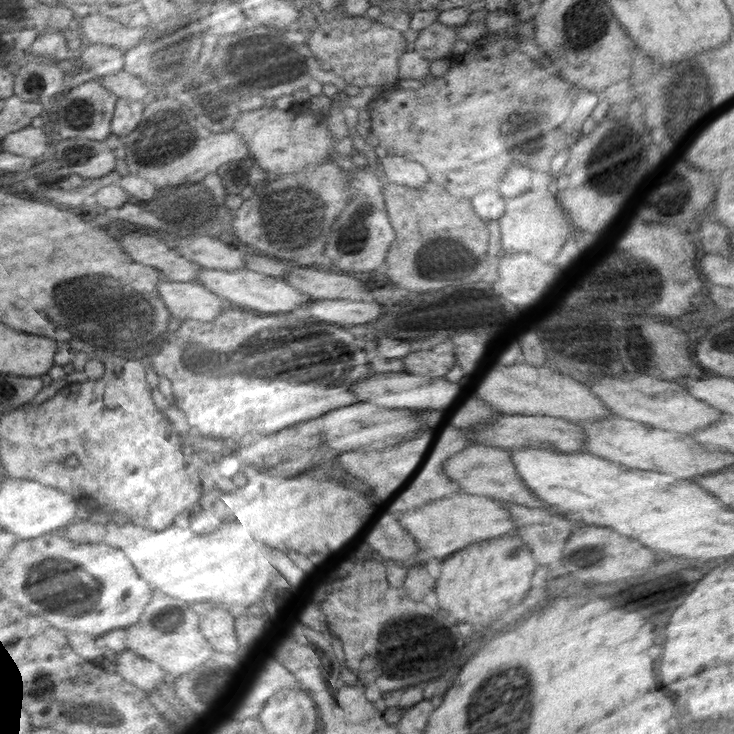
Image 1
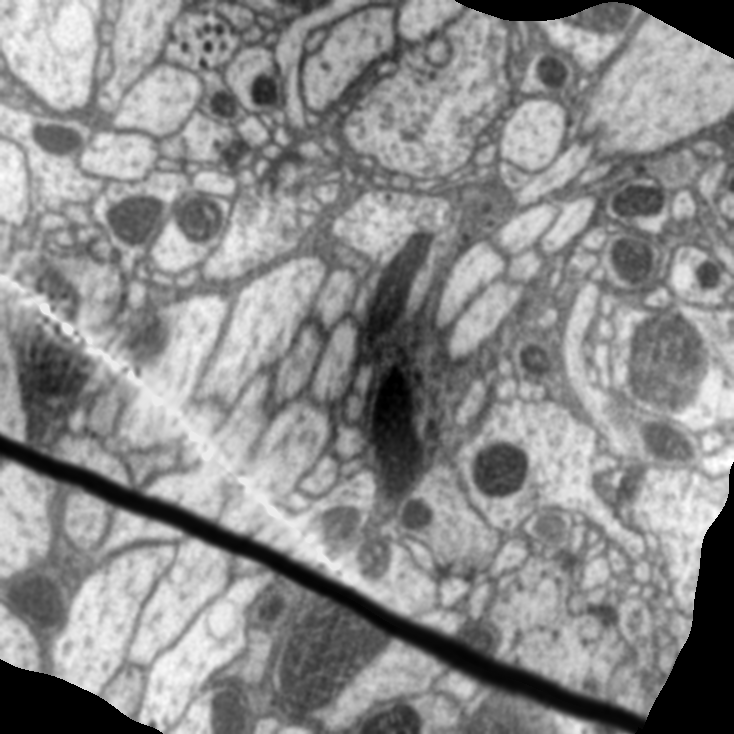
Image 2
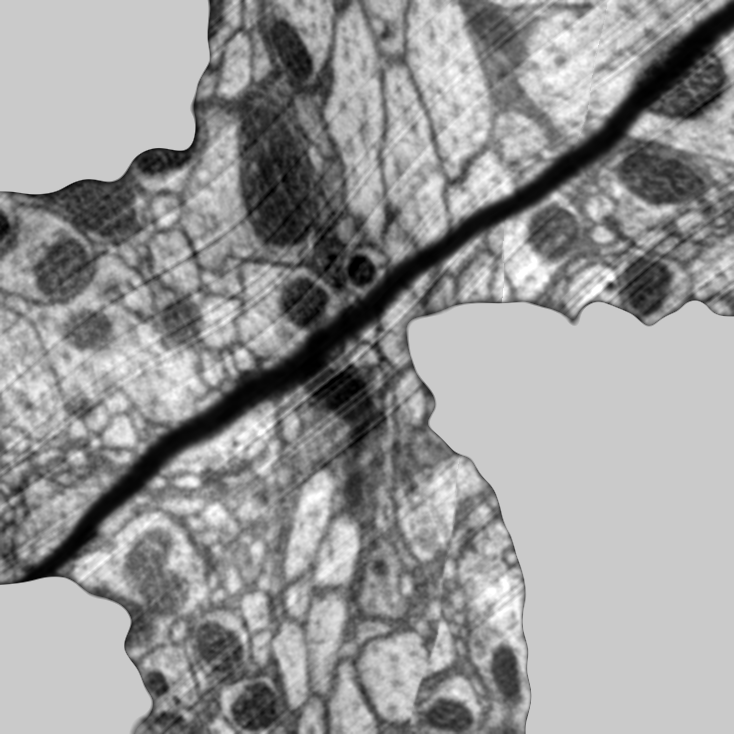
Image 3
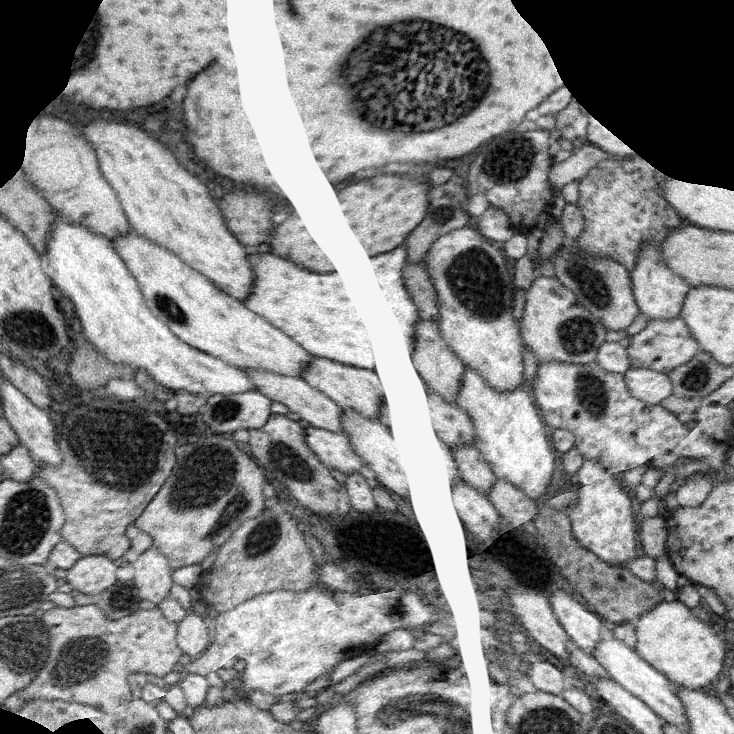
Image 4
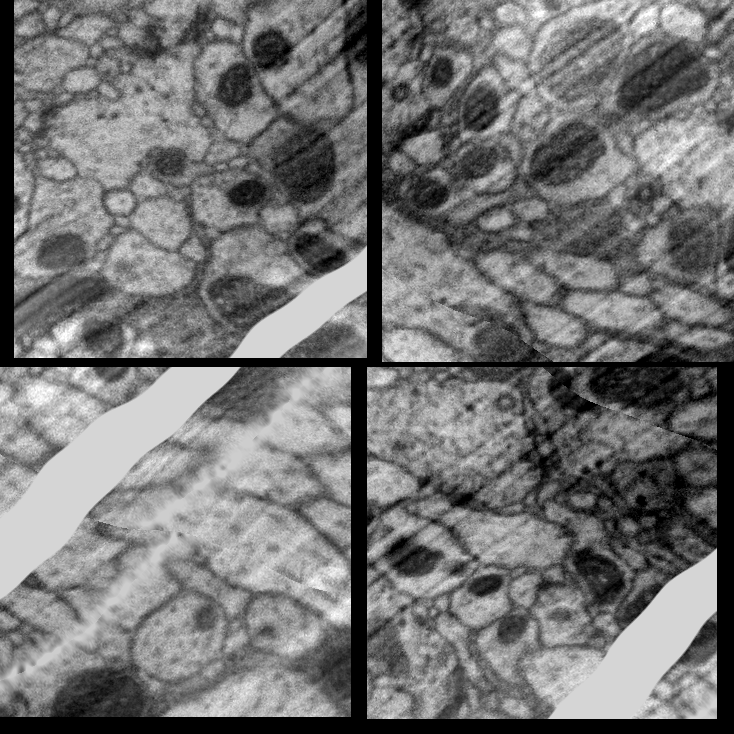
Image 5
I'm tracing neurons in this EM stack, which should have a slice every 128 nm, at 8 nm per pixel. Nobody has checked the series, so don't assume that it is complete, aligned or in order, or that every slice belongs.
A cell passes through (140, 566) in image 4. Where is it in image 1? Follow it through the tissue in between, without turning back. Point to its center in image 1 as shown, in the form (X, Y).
(536, 226)

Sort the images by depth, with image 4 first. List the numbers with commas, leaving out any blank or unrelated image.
4, 3, 2, 5, 1

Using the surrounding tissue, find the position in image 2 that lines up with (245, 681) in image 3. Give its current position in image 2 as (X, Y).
(630, 223)

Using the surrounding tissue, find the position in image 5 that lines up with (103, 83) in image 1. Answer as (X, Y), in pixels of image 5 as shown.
(511, 77)

